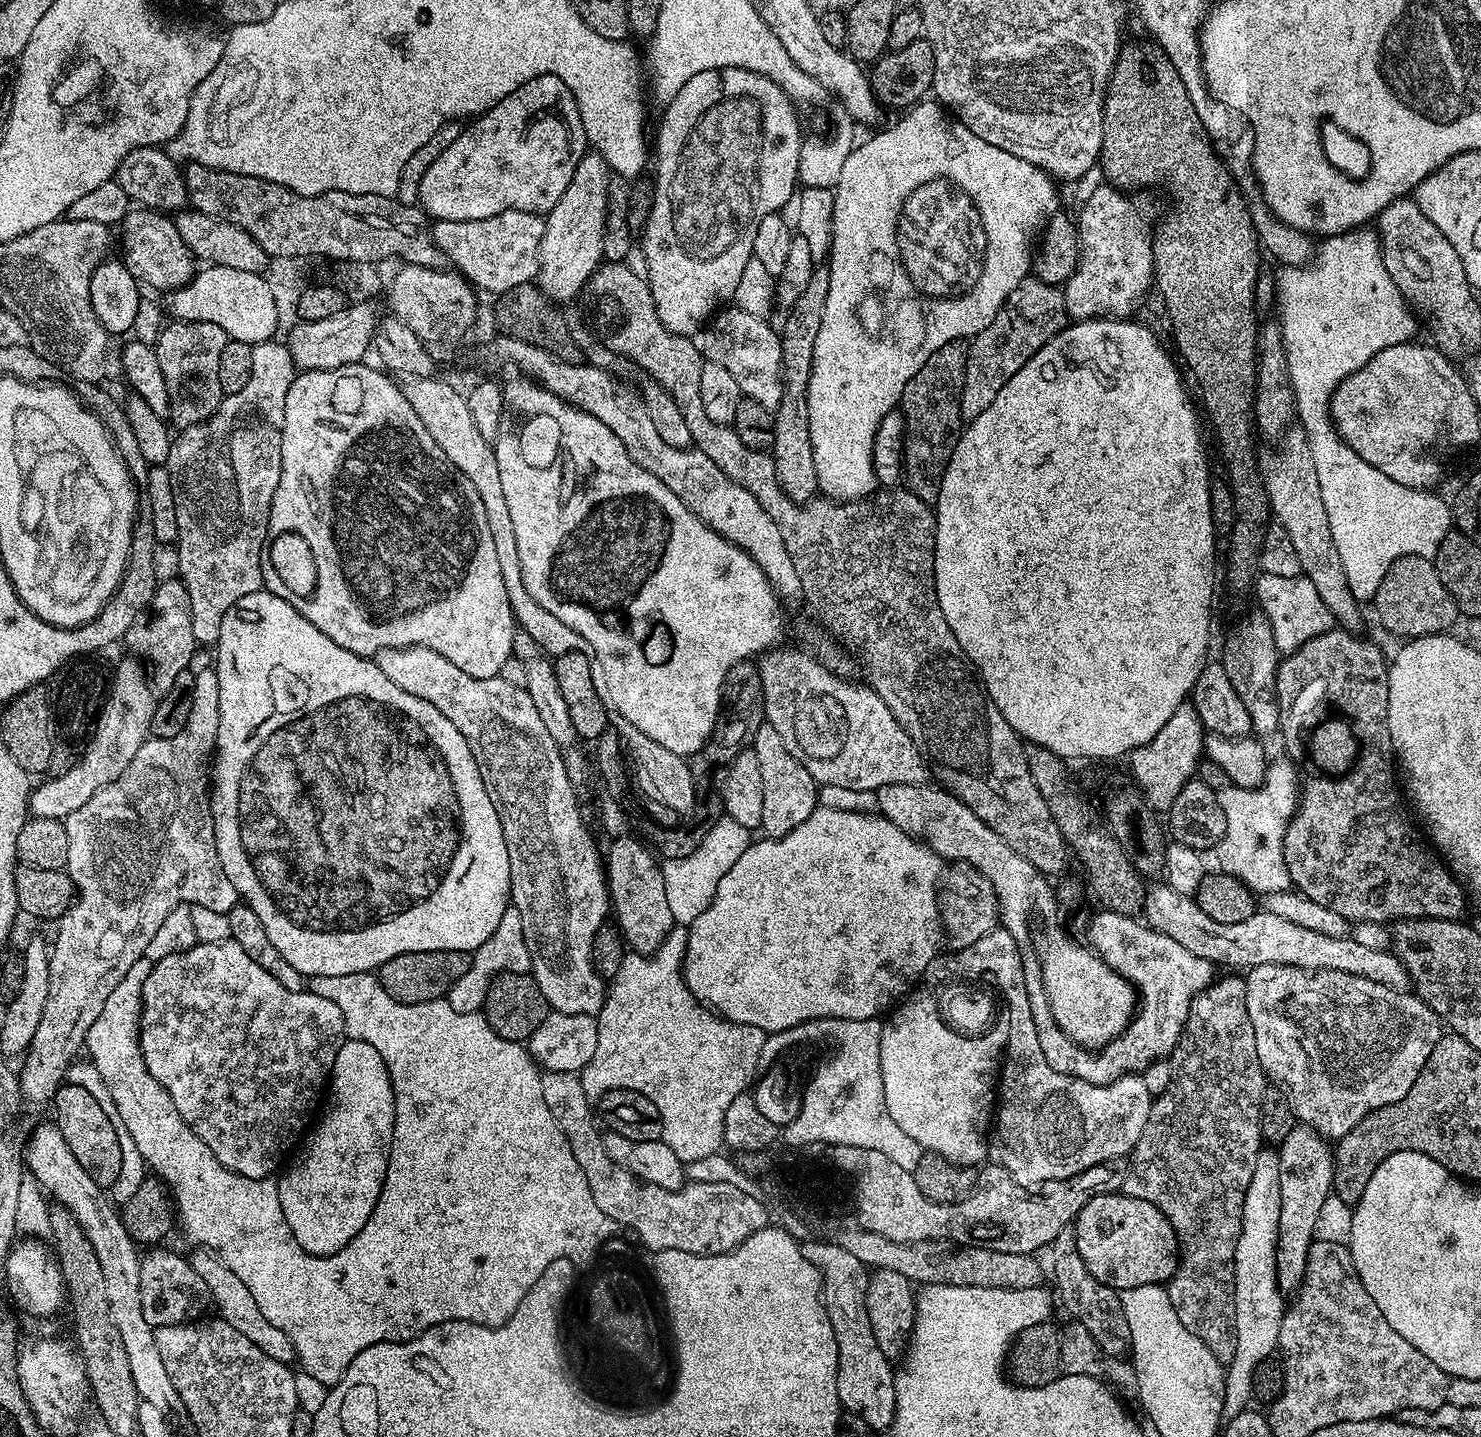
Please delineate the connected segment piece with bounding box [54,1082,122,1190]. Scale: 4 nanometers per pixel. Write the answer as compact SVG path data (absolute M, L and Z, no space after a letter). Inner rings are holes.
M65 1082L56 1091L55 1104L54 1123L58 1126L58 1130L62 1130L66 1146L70 1146L70 1151L74 1153L74 1158L78 1158L82 1170L86 1170L86 1174L90 1174L90 1178L94 1178L94 1182L98 1182L100 1188L111 1189L121 1171L121 1149L114 1126L110 1124L101 1106L98 1106L97 1099L81 1086Z

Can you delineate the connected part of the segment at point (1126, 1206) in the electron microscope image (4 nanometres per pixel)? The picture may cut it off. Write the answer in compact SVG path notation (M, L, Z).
M1107 1192L1105 1196L1091 1196L1084 1201L1082 1210L1074 1221L1078 1254L1086 1262L1086 1270L1106 1286L1123 1290L1134 1286L1150 1287L1151 1284L1167 1285L1168 1279L1180 1265L1180 1243L1170 1226L1166 1214L1142 1198L1130 1198L1120 1192Z

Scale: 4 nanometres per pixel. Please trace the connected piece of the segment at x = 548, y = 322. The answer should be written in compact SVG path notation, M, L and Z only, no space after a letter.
M535 283L514 286L514 290L506 290L495 297L496 300L496 324L503 335L514 338L518 342L530 342L530 346L538 346L542 350L548 350L562 362L567 364L585 363L583 351L571 338L569 317L559 312L557 305L548 299Z

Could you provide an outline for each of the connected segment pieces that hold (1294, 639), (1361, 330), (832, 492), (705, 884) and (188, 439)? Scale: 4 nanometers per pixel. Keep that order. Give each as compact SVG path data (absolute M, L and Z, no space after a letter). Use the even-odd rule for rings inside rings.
M1260 572L1256 577L1254 593L1260 599L1259 611L1270 622L1274 630L1276 649L1282 654L1298 650L1310 638L1318 638L1318 634L1326 634L1334 627L1334 621L1326 602L1314 590L1314 582L1310 582L1302 574L1294 578L1282 578L1275 574Z
M1361 226L1321 239L1308 263L1281 267L1280 276L1278 272L1274 280L1274 304L1280 307L1278 323L1284 339L1288 377L1296 399L1296 420L1310 442L1310 458L1314 458L1322 503L1326 505L1326 518L1330 518L1330 538L1334 538L1334 550L1338 550L1348 589L1361 602L1371 601L1375 597L1382 578L1386 578L1386 570L1390 570L1398 558L1436 557L1438 546L1442 546L1442 538L1446 538L1446 534L1454 528L1453 509L1448 500L1435 496L1437 493L1432 490L1402 486L1386 478L1382 470L1374 470L1370 462L1358 458L1358 454L1346 446L1344 439L1336 433L1332 421L1331 402L1336 387L1350 374L1366 366L1366 362L1370 362L1378 350L1409 343L1416 332L1417 317L1386 270L1379 235L1368 230Z
M921 102L907 109L897 124L892 124L889 128L881 127L881 132L870 137L865 144L857 143L843 163L842 174L838 174L834 189L836 197L832 247L826 261L830 274L830 294L826 294L826 310L822 314L822 326L814 342L814 366L808 387L814 470L818 470L820 492L829 500L847 502L863 500L873 495L878 482L872 466L872 440L882 418L886 418L886 414L899 405L902 390L906 390L910 370L919 368L934 350L977 336L982 330L986 330L986 326L990 326L990 322L994 322L994 314L998 314L1006 298L1010 298L1010 290L1014 290L1018 282L1030 275L1034 245L1045 231L1048 220L1058 212L1055 188L1057 185L1053 177L1022 158L1014 158L1014 154L1006 154L1006 150L998 150L998 146L990 146L990 142L978 138L978 134L974 134L966 125L949 115L939 103L928 103Z
M721 818L712 829L705 831L701 844L694 850L694 854L686 854L686 858L664 860L664 881L666 882L666 903L670 906L670 914L677 925L690 926L710 906L716 897L718 882L742 858L750 843L749 829L738 826L738 822Z
M273 338L252 345L254 354L254 367L250 369L250 382L238 390L238 394L230 394L221 400L218 410L207 422L195 424L190 428L183 429L170 446L170 454L166 463L168 473L170 474L170 483L174 485L174 506L178 510L178 538L174 551L176 551L176 560L180 563L179 579L183 580L186 590L190 594L190 610L192 611L192 625L194 626L194 638L197 645L208 646L215 645L222 618L238 598L246 598L246 594L254 594L264 588L264 579L262 578L262 550L266 542L268 533L268 519L270 518L270 506L274 502L274 490L278 490L278 478L282 474L282 422L286 418L286 394L290 394L290 386L298 374L298 369L294 358L290 354L287 343Z

